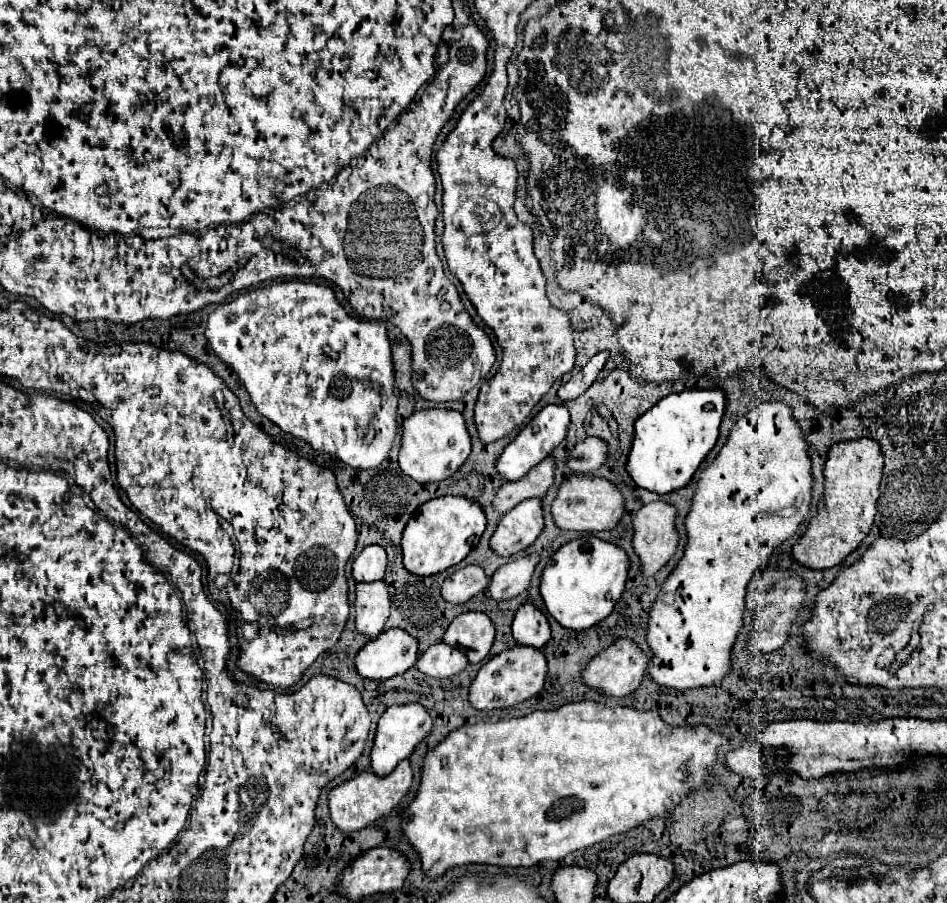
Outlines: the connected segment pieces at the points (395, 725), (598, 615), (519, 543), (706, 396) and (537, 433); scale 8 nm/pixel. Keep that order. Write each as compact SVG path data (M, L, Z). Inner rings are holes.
M405 703L405 705L393 705L389 707L383 717L379 719L377 733L375 733L375 745L371 751L371 769L377 775L391 773L397 763L413 753L413 749L431 733L433 719L427 713L427 709L421 703Z
M595 535L565 543L555 555L553 563L545 567L541 577L541 597L549 613L567 629L583 631L609 617L615 603L625 591L629 573L627 553Z
M539 497L525 499L505 513L491 537L491 549L497 555L509 557L527 549L543 531L543 503Z
M721 387L689 389L661 399L661 403L653 405L651 411L635 423L635 437L627 461L629 475L637 479L643 489L655 493L671 493L685 487L699 463L715 447L725 407L727 393Z
M547 405L543 407L523 429L521 433L515 437L515 441L511 441L503 455L497 461L497 471L507 479L507 481L517 481L521 479L531 467L535 467L545 455L549 455L567 435L569 429L569 409L565 405Z

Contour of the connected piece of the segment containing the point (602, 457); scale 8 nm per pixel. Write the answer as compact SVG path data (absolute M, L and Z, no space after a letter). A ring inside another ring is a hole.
M589 437L575 445L575 449L571 451L571 457L567 461L567 467L575 473L589 473L589 471L595 471L601 465L605 465L607 457L609 457L607 443L603 439Z

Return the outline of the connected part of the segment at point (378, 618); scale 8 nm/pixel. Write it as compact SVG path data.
M383 579L373 583L357 583L355 623L359 633L371 639L383 633L385 621L389 617L389 609L391 609L391 601Z

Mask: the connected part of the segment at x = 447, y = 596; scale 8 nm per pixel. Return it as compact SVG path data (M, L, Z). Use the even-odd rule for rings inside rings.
M465 565L449 575L441 585L441 595L449 603L465 603L489 585L481 565Z

